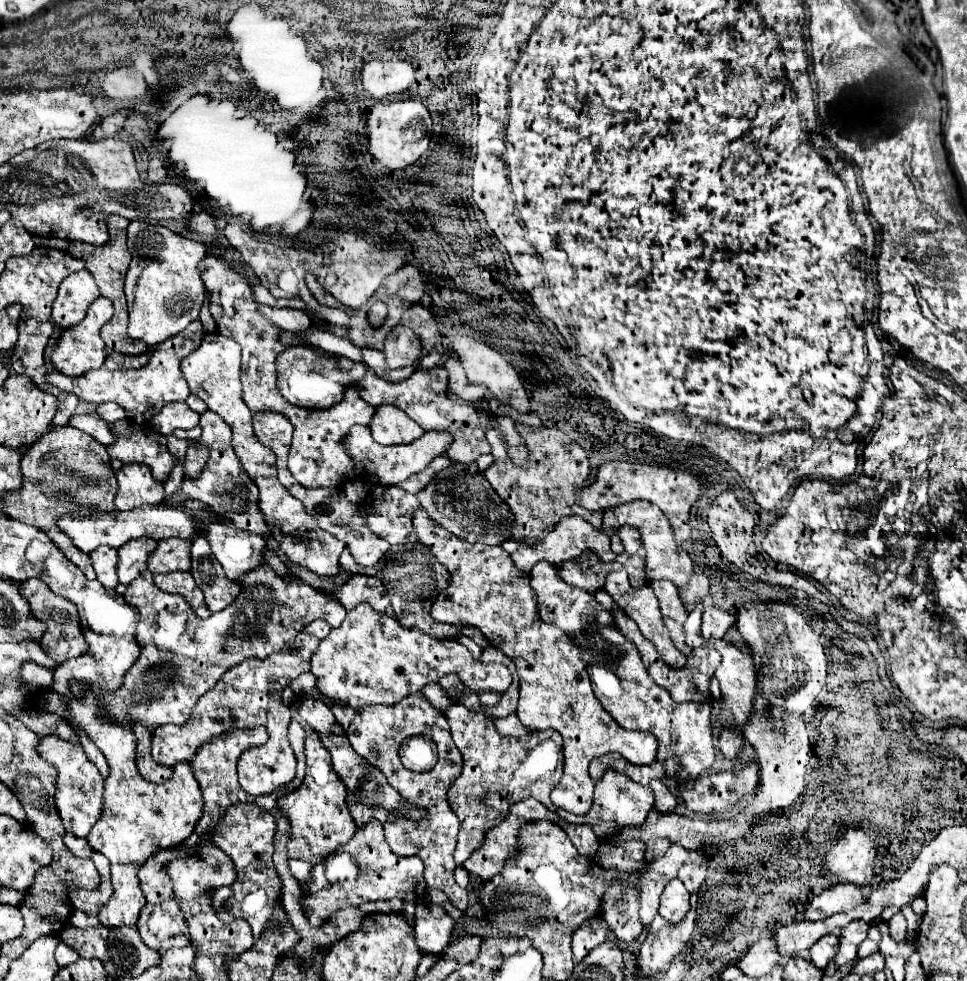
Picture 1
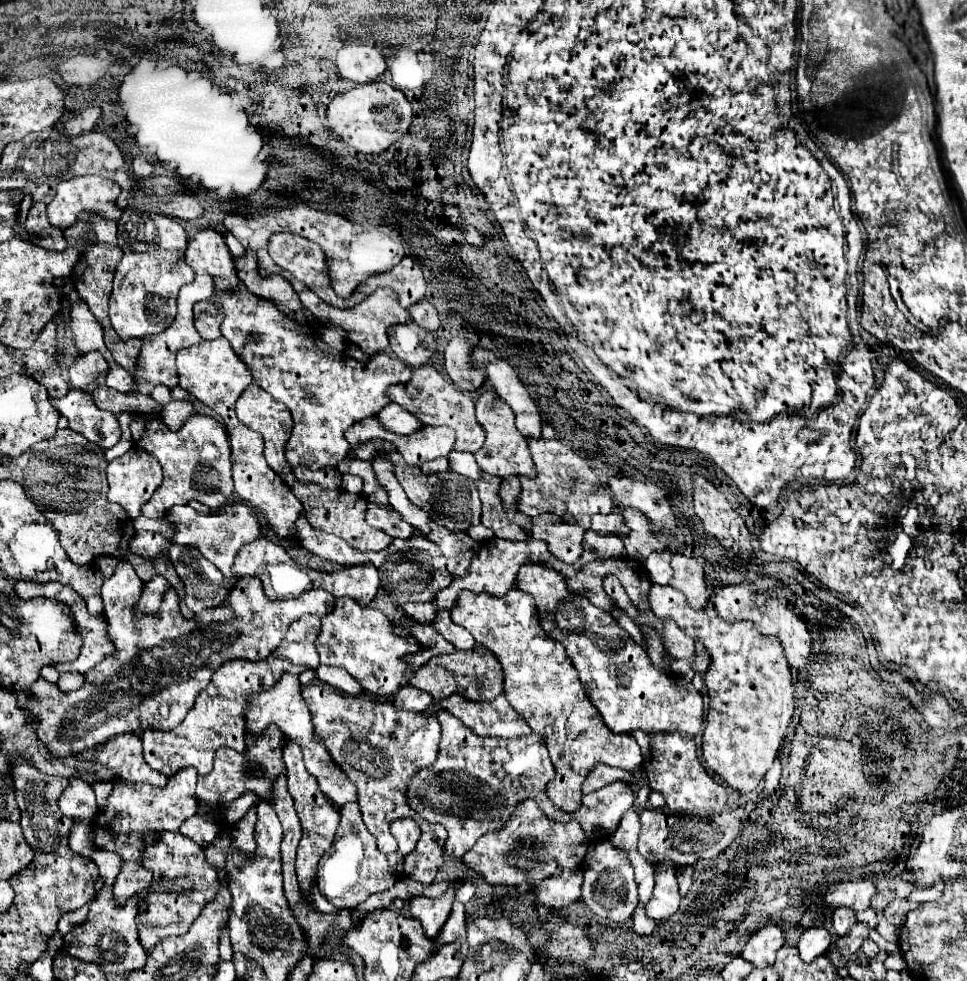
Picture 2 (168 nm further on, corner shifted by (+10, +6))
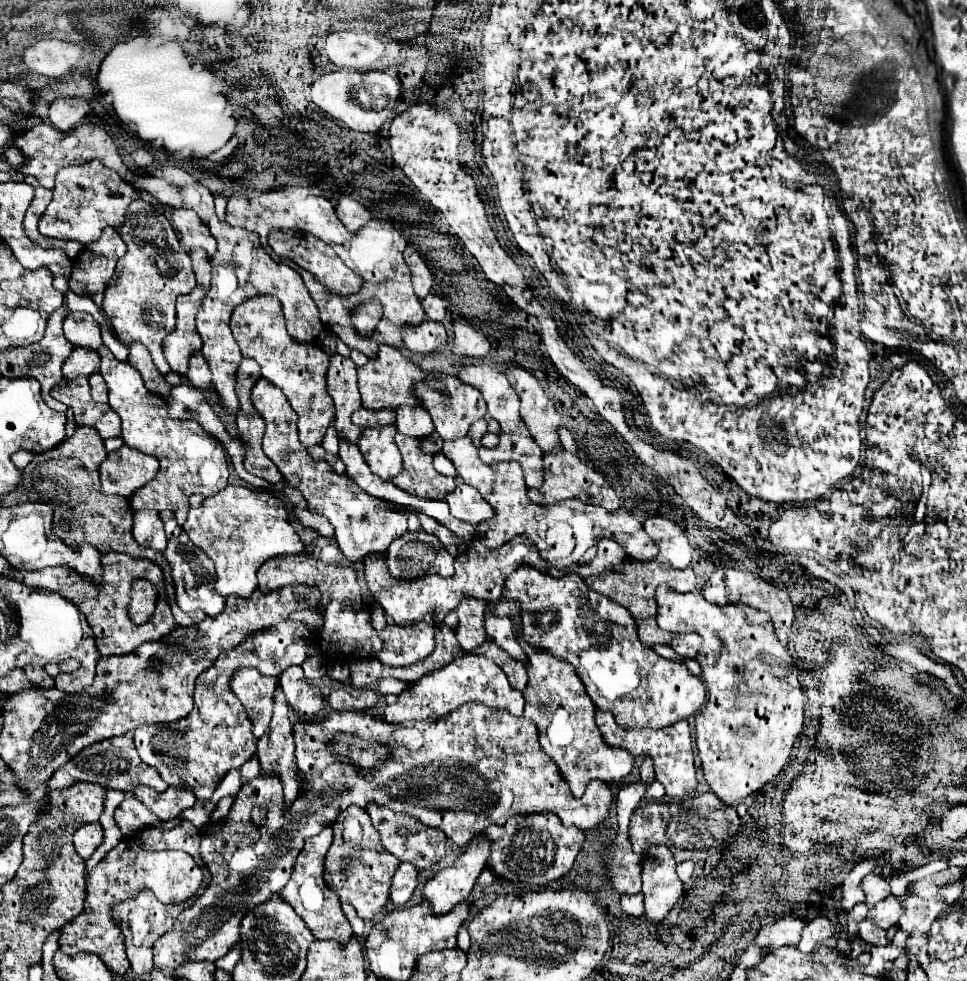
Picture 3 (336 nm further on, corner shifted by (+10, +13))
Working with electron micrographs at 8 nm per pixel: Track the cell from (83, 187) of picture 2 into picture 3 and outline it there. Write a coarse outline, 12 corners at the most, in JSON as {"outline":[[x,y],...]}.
{"outline":[[93,159],[63,167],[39,233],[99,239],[139,191]]}

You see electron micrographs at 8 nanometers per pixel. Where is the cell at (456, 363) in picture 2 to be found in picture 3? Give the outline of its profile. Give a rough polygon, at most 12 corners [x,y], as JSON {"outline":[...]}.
{"outline":[[454,323],[453,353],[485,357],[491,343],[468,323]]}

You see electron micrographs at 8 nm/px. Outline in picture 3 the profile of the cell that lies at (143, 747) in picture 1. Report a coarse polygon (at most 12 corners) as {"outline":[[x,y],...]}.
{"outline":[[127,735],[85,747],[47,787],[77,781],[133,793],[167,783]]}

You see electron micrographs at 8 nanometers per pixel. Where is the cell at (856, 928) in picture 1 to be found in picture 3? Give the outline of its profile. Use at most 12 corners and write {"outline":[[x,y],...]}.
{"outline":[[883,858],[866,859],[846,875],[843,907],[851,909],[865,899],[862,879]]}

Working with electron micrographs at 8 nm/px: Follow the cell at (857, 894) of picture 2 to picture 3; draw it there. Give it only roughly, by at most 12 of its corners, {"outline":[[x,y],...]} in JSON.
{"outline":[[867,875],[863,879],[865,903],[875,907],[891,895],[883,877]]}

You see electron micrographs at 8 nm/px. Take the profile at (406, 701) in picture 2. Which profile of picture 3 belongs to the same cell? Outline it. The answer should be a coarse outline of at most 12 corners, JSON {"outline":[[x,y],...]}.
{"outline":[[381,679],[377,691],[381,695],[399,693],[407,683],[399,679]]}

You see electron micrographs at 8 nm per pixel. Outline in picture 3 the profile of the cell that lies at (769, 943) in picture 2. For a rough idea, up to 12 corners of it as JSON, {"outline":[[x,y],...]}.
{"outline":[[795,915],[761,927],[755,945],[797,947],[803,919]]}

